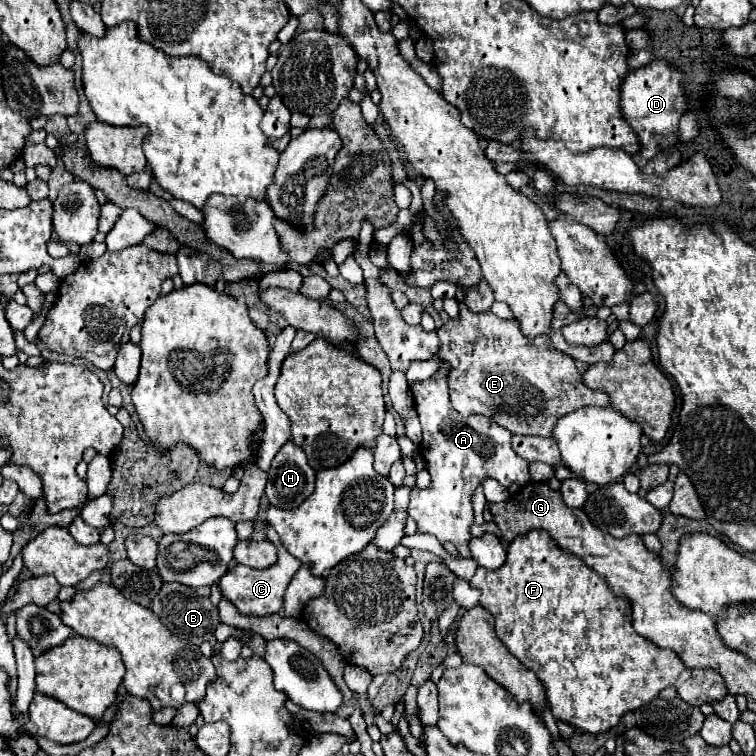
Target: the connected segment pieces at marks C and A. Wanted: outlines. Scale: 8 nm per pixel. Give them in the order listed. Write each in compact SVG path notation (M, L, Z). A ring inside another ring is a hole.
M266 522L264 529L267 531L267 539L277 548L278 561L274 563L274 567L268 567L268 569L252 569L252 567L246 567L246 565L236 565L232 571L228 571L228 573L218 581L218 585L222 587L222 595L228 597L242 615L262 617L262 615L278 613L278 611L282 609L284 591L286 591L288 583L292 581L294 573L296 573L296 571L300 569L300 565L302 565L296 557L288 555L288 551L271 525L268 525Z
M442 369L430 379L412 385L414 405L424 431L420 453L426 461L432 483L428 489L412 487L408 513L418 523L420 531L432 533L440 543L450 541L460 545L470 541L470 525L474 523L472 495L484 479L496 479L506 488L511 485L519 485L521 488L530 483L532 477L528 471L528 461L516 455L512 449L510 431L504 431L504 427L492 423L492 419L486 419L484 415L460 417L448 399L444 373L446 371Z

